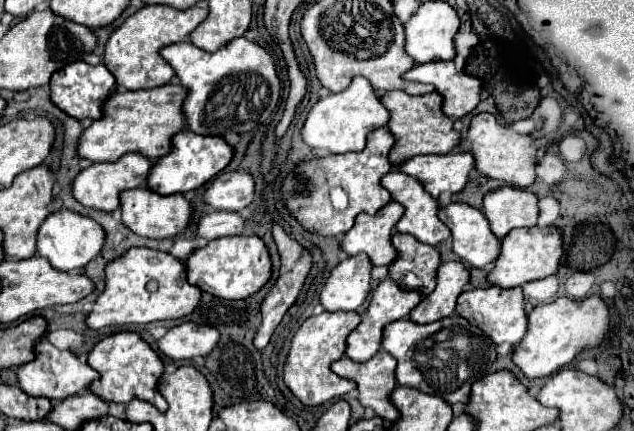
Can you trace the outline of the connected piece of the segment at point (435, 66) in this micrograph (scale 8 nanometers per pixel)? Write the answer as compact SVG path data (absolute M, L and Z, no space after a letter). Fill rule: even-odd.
M452 60L414 64L404 74L404 78L424 84L434 84L436 92L442 96L442 112L452 120L466 116L480 102L482 82L474 76L458 72Z

